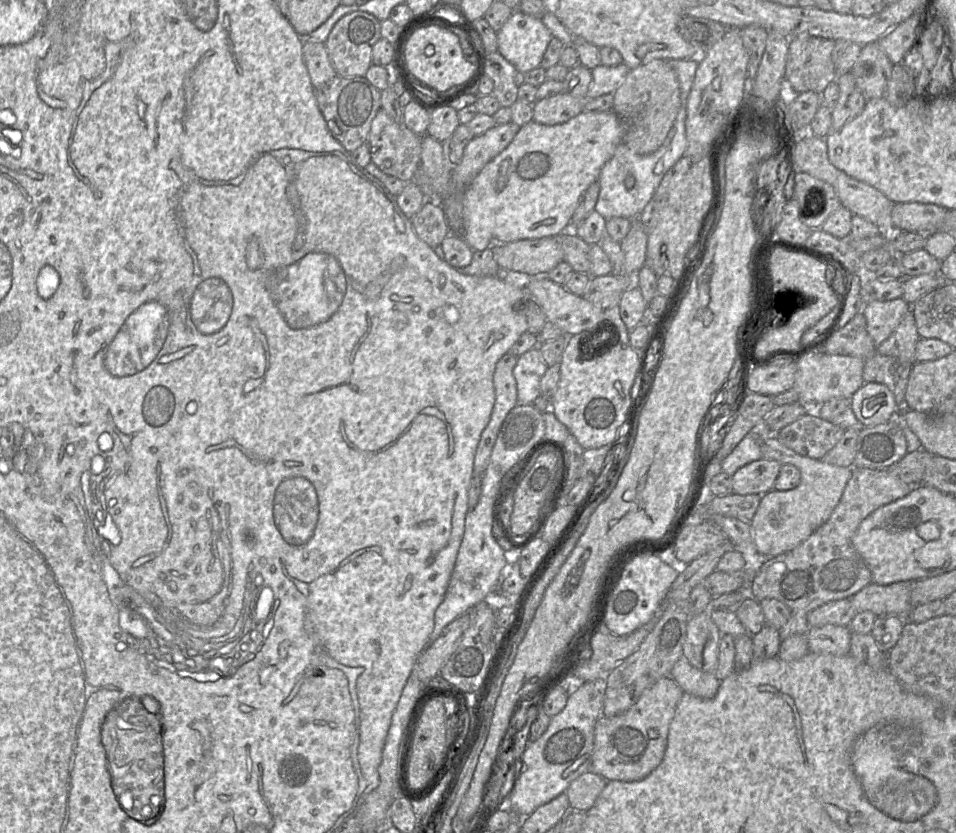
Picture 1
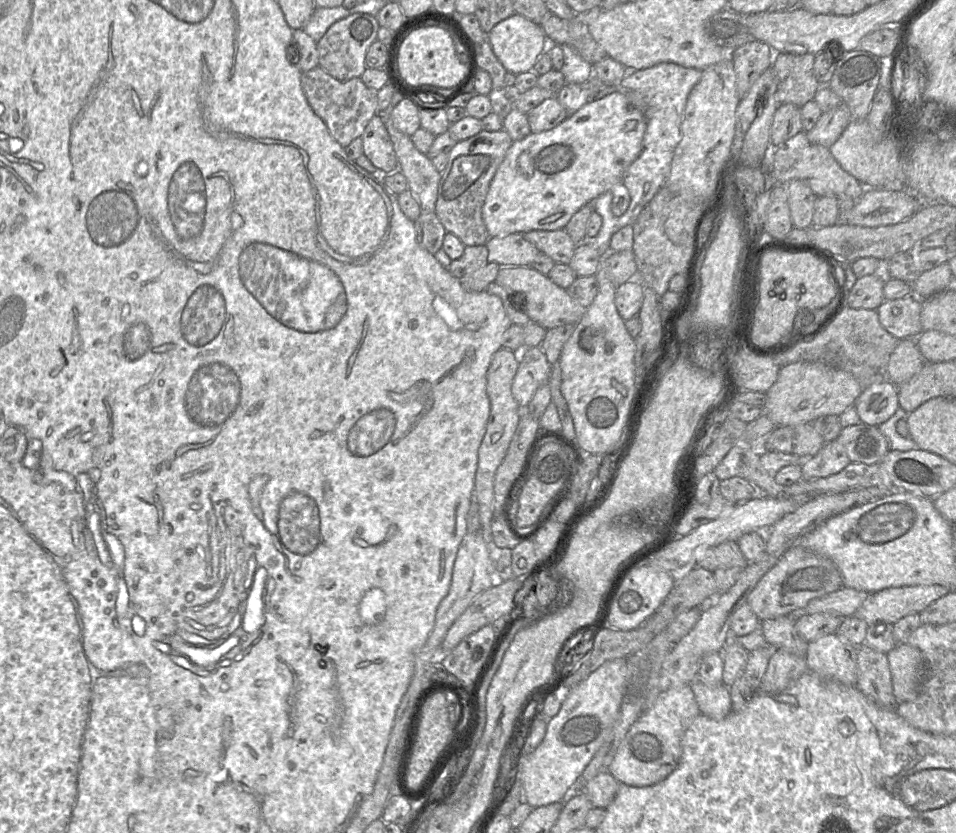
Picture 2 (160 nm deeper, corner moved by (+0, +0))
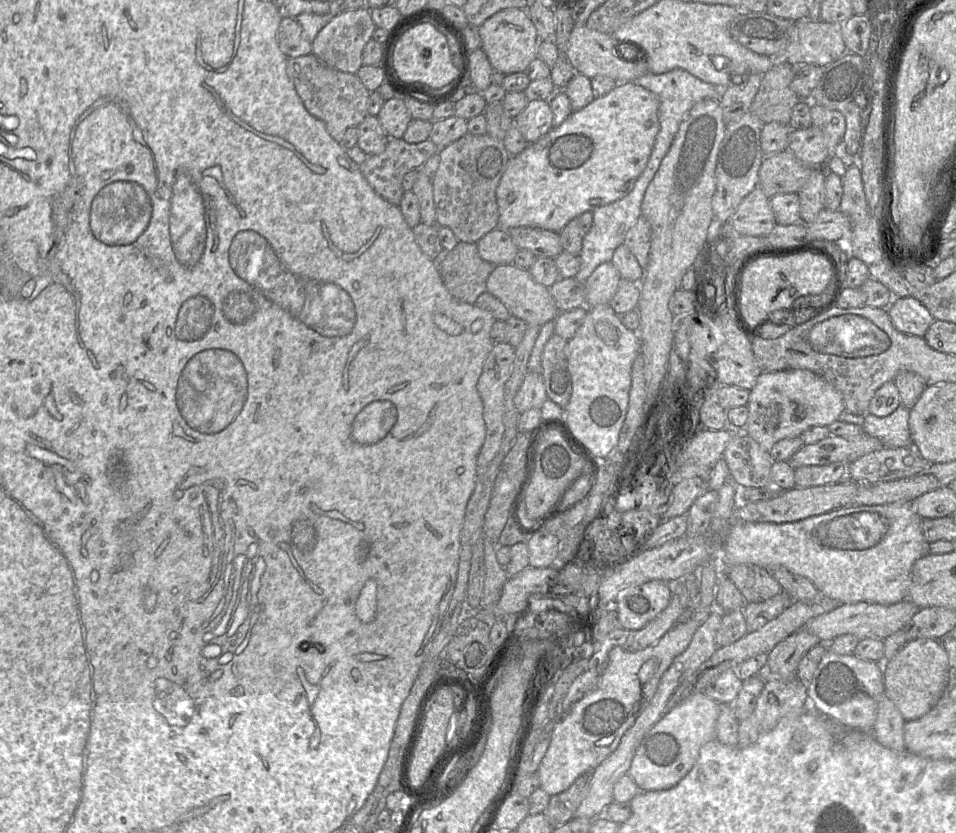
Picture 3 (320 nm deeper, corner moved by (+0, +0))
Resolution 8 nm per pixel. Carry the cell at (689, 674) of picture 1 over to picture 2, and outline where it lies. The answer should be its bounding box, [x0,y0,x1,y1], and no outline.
[689,679,732,720]

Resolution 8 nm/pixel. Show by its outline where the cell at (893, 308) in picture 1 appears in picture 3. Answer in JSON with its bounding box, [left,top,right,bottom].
[887,297,935,337]

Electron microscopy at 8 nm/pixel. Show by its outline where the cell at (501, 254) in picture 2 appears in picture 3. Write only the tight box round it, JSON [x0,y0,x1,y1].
[477,228,520,265]

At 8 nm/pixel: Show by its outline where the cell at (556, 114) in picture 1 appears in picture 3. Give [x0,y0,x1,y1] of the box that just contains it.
[513,101,554,144]

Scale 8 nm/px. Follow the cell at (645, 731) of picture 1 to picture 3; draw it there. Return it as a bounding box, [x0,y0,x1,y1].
[627,690,719,790]

